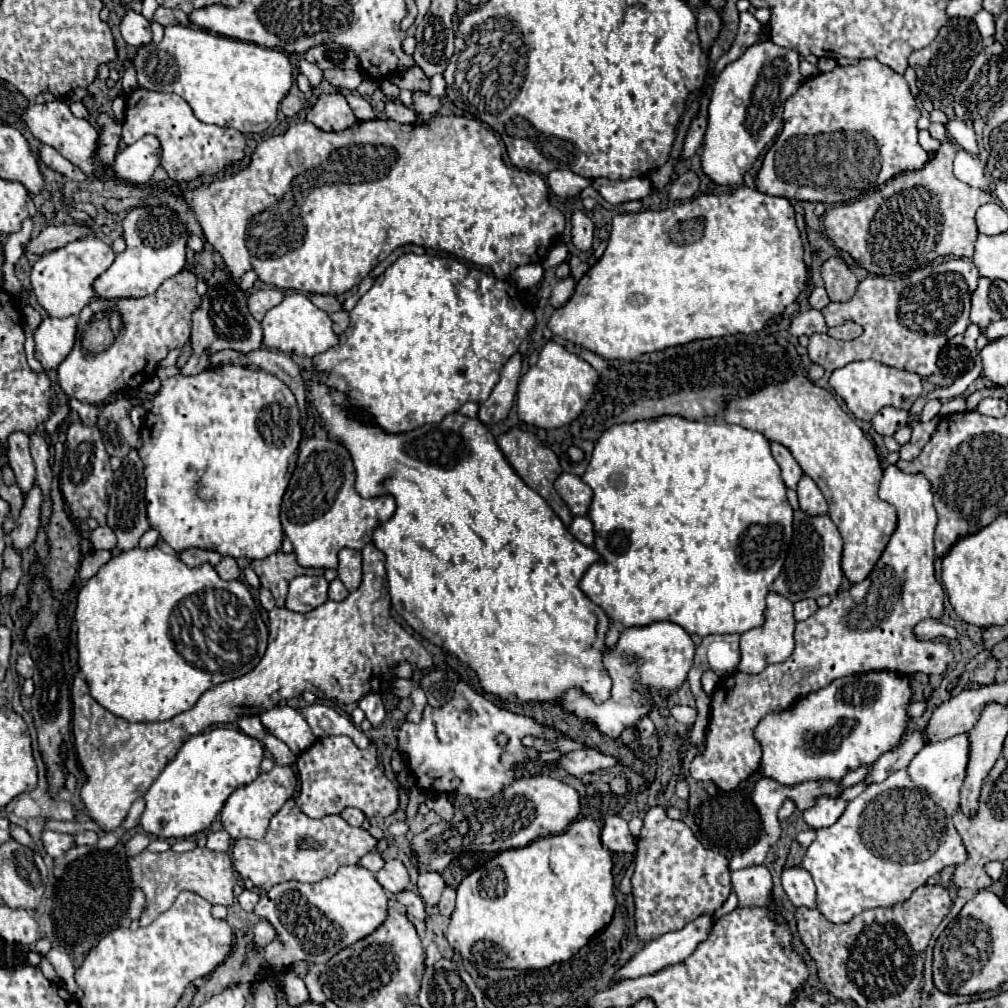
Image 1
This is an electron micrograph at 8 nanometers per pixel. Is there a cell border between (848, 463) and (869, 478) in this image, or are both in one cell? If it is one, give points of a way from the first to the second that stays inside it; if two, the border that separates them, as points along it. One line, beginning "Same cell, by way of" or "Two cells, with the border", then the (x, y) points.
Same cell, by way of (855, 463)

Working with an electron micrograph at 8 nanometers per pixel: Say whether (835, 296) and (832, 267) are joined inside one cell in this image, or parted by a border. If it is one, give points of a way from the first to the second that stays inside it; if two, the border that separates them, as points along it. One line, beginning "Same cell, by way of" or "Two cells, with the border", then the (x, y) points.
Same cell, by way of (838, 282), (838, 270)

